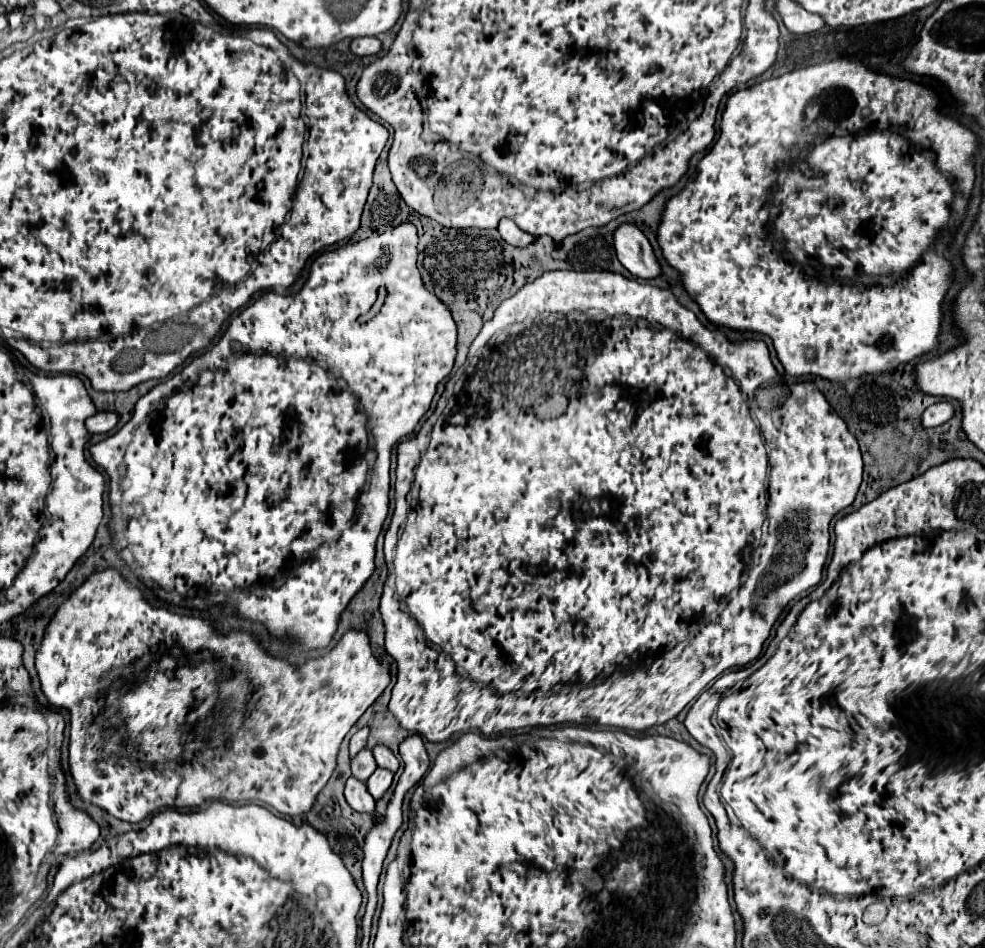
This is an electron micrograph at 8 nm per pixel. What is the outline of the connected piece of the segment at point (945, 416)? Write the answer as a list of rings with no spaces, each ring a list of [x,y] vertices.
[[[941,401],[941,403],[935,403],[935,405],[931,405],[931,407],[925,409],[925,413],[923,413],[923,425],[927,429],[929,427],[937,427],[937,425],[947,423],[953,415],[955,415],[955,407],[949,401]]]

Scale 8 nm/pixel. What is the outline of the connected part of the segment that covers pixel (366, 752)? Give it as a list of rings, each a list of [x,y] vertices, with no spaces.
[[[369,747],[361,749],[361,751],[351,759],[351,769],[353,769],[353,777],[355,777],[355,779],[361,779],[361,781],[367,781],[367,777],[377,769],[375,757],[373,757],[373,753],[371,753]]]

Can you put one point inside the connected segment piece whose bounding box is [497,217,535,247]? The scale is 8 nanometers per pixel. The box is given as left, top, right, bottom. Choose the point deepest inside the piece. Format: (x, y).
(508, 228)

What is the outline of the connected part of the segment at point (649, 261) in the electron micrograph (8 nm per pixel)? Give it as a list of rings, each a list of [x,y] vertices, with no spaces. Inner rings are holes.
[[[623,223],[615,231],[615,251],[621,265],[639,279],[655,279],[661,269],[653,255],[651,243],[635,223]]]

